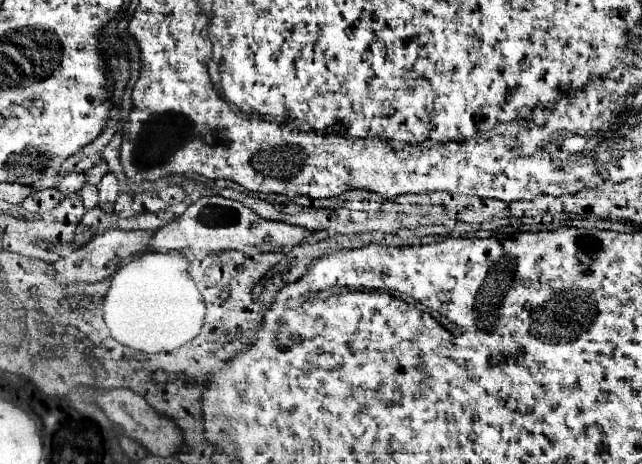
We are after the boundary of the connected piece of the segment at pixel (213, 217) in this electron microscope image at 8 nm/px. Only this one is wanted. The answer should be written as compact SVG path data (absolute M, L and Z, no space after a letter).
M202 196L186 208L186 212L162 228L154 230L152 240L148 242L150 250L200 250L204 254L220 250L240 250L246 246L256 246L262 252L288 250L294 244L300 244L308 236L308 230L284 222L272 222L260 218L256 212L246 208L240 202L226 200L222 196Z

